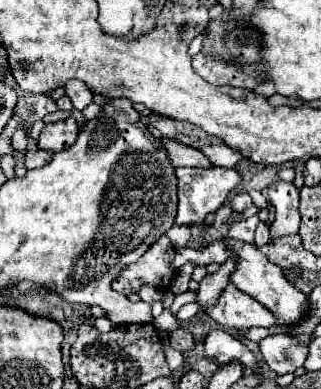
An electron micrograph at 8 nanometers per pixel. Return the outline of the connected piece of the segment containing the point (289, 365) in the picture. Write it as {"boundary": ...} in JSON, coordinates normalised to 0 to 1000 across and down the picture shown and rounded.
{"boundary":[[[850,861],[826,866],[807,887],[819,923],[832,938],[863,959],[919,959],[931,943],[944,943],[950,928],[950,887],[931,887],[900,861]]]}

